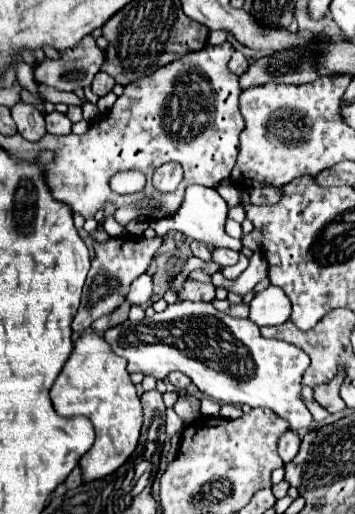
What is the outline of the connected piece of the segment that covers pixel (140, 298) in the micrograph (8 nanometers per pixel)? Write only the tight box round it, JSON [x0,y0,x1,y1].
[128,274,152,306]

